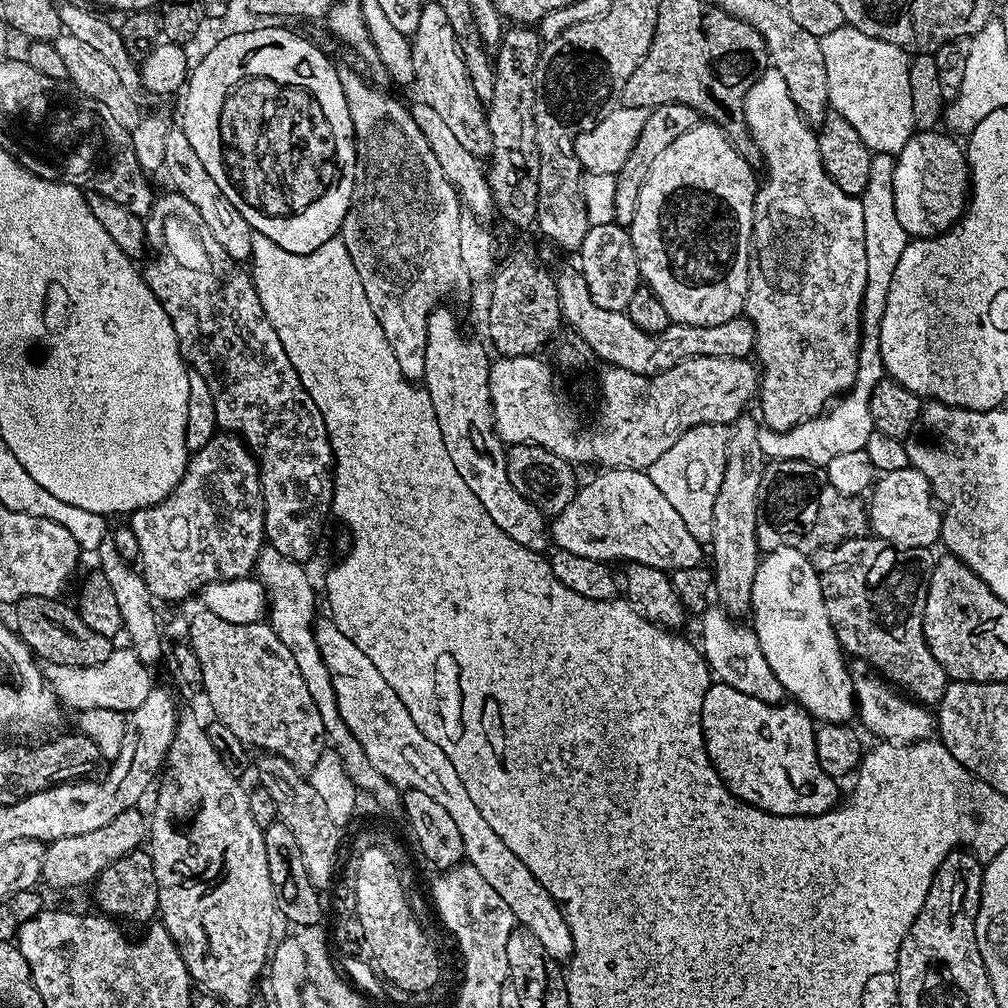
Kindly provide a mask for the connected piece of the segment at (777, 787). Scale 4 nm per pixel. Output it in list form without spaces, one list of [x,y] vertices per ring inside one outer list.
[[[716,682],[711,688],[706,690],[706,698],[702,702],[702,730],[704,731],[704,749],[708,751],[708,756],[712,760],[712,765],[720,775],[725,786],[732,791],[733,796],[738,797],[745,804],[752,804],[755,808],[761,808],[764,812],[780,816],[820,816],[824,812],[830,812],[837,807],[840,796],[840,788],[835,779],[825,774],[822,766],[818,762],[816,753],[816,728],[813,717],[809,716],[799,704],[795,702],[785,702],[783,704],[767,704],[760,702],[758,698],[752,698],[750,694],[742,694],[742,690],[734,690],[734,686]]]

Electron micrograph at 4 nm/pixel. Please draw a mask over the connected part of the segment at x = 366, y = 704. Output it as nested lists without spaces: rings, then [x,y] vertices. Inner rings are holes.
[[[320,618],[315,621],[314,631],[318,650],[322,654],[322,662],[326,662],[326,670],[330,670],[330,682],[334,686],[334,694],[338,702],[340,716],[346,726],[352,730],[353,738],[362,746],[368,761],[383,774],[398,790],[422,790],[439,802],[446,814],[454,818],[458,826],[458,834],[462,834],[465,853],[492,852],[492,864],[476,864],[478,874],[494,886],[494,891],[502,897],[502,902],[510,906],[517,923],[528,930],[541,942],[546,952],[558,962],[567,961],[572,955],[572,936],[567,930],[564,921],[563,909],[557,901],[526,870],[522,858],[502,842],[490,830],[486,818],[478,811],[478,806],[466,794],[466,786],[462,786],[462,778],[458,778],[458,770],[454,770],[454,762],[418,730],[414,718],[410,718],[410,710],[402,706],[402,698],[394,694],[390,682],[378,674],[378,666],[358,650],[350,638],[338,630],[336,623],[331,618]]]

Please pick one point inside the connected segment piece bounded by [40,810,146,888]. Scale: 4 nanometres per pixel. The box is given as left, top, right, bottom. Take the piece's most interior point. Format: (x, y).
(69, 861)

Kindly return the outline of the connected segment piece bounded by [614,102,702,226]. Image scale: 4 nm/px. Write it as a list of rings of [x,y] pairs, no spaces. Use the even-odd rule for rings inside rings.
[[[682,102],[660,104],[649,111],[646,126],[642,126],[642,134],[638,134],[638,142],[634,142],[634,150],[630,150],[630,158],[626,158],[626,162],[622,162],[622,170],[618,170],[615,175],[615,223],[631,225],[634,214],[638,210],[638,194],[642,194],[642,186],[646,182],[646,174],[650,174],[650,166],[654,166],[654,158],[658,158],[658,154],[662,154],[662,150],[667,150],[676,139],[682,138],[682,134],[686,134],[686,130],[701,123],[701,120],[699,112]]]

